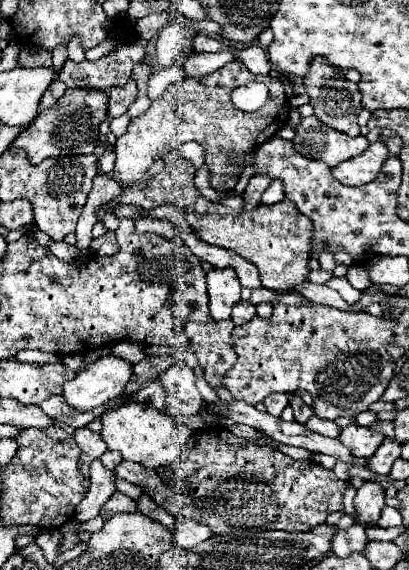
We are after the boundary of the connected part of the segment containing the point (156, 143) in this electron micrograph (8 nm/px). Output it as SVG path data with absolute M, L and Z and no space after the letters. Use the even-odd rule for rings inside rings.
M232 61L224 65L214 77L206 77L206 81L196 81L196 79L180 79L174 85L166 89L166 93L152 101L150 109L142 113L140 117L132 119L128 131L118 137L114 151L116 151L116 167L114 167L114 179L122 185L140 185L146 179L148 167L166 155L170 149L180 147L186 141L196 141L202 143L206 149L206 159L208 159L208 169L210 175L216 175L216 191L226 191L232 189L238 181L238 169L232 169L228 163L228 153L230 151L252 151L266 143L280 127L286 125L288 121L290 107L286 103L284 87L278 79L272 79L270 75L254 75L250 73L244 63ZM246 81L262 81L270 89L270 101L254 111L254 113L242 113L238 111L228 93L230 89L244 85Z

